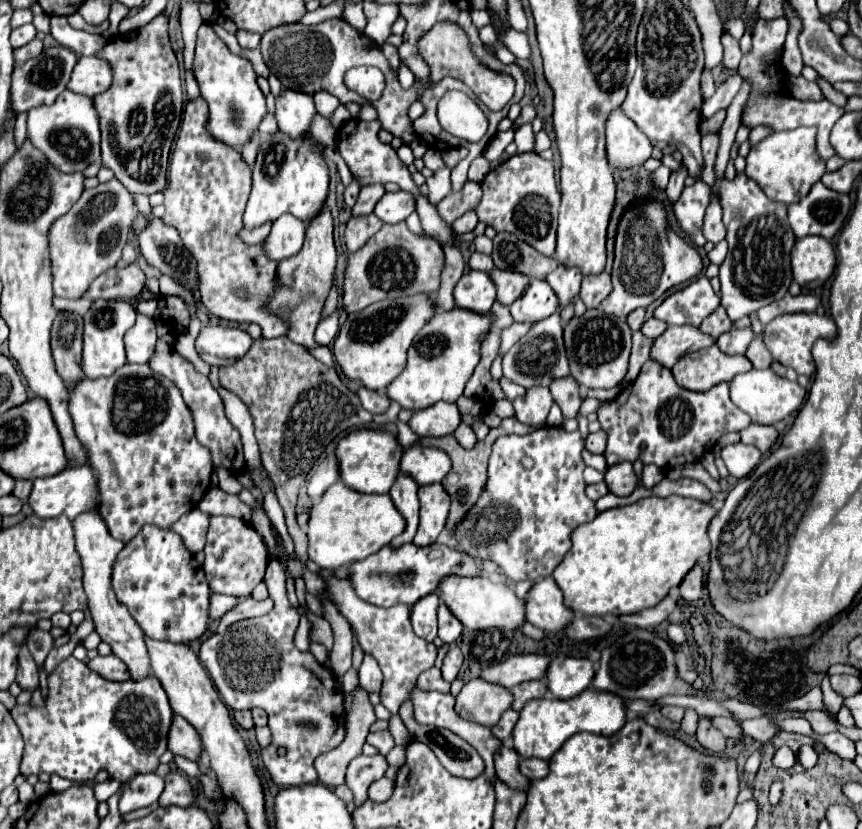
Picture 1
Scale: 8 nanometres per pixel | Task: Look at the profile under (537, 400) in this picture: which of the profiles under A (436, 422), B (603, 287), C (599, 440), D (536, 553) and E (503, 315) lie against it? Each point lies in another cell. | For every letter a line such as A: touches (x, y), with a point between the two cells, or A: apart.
A: apart
B: apart
C: apart
D: touches (539, 429)
E: apart

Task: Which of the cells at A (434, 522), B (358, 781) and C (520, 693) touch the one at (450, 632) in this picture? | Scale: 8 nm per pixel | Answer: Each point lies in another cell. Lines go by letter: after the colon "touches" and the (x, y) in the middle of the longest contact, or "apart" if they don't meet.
A: apart
B: apart
C: apart

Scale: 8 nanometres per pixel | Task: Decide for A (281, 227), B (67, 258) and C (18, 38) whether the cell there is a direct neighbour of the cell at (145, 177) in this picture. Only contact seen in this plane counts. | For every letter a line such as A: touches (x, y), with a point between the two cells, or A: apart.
A: apart
B: touches (123, 185)
C: apart

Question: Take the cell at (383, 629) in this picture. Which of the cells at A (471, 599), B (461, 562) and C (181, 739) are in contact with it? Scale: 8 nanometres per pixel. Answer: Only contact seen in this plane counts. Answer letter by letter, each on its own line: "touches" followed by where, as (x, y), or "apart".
A: apart
B: touches (372, 603)
C: apart

